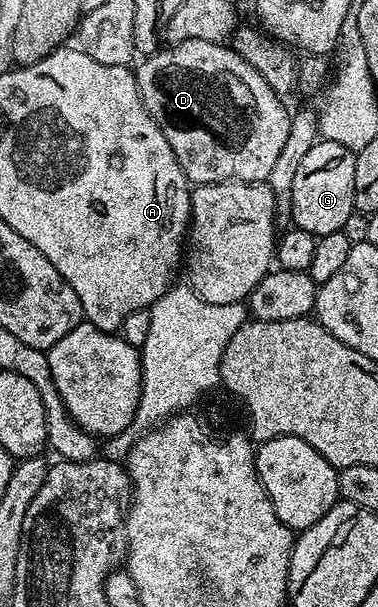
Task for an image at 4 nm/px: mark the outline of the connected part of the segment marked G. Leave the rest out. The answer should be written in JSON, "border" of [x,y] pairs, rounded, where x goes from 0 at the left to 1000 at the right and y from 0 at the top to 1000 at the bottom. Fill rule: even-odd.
{"border":[[[852,229],[831,236],[825,245],[772,297],[772,344],[767,357],[775,372],[828,387],[865,387],[905,379],[921,357],[937,353],[937,306],[942,305],[942,254],[889,232]]]}

